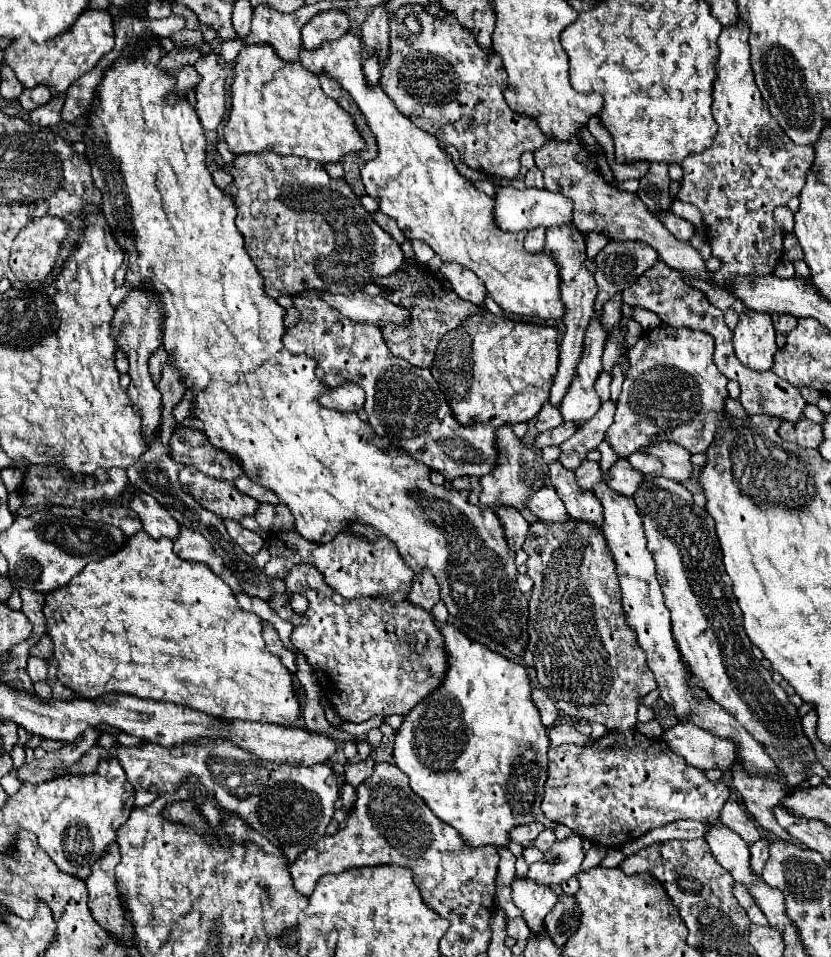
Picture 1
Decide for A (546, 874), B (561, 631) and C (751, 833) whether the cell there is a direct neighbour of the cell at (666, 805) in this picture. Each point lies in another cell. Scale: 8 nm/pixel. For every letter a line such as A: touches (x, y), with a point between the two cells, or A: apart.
A: touches (578, 833)
B: touches (621, 732)
C: touches (724, 804)

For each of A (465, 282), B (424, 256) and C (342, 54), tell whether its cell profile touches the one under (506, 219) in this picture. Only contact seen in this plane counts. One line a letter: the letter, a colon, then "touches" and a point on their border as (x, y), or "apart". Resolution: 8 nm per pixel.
A: apart
B: apart
C: touches (497, 226)

